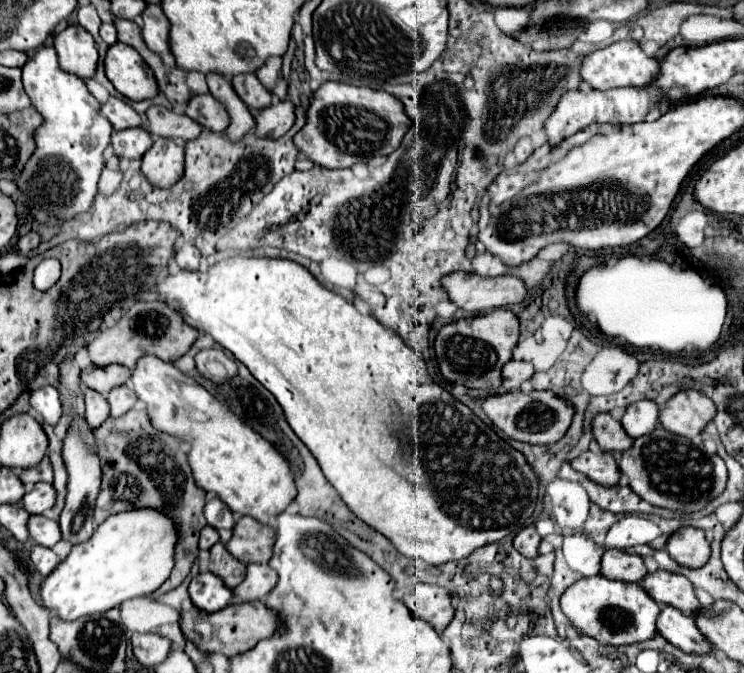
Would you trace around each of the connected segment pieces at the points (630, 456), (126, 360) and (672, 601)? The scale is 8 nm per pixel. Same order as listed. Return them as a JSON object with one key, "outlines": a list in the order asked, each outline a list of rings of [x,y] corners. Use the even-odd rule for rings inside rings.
{"outlines":[[[[660,424],[652,434],[644,434],[634,440],[630,450],[624,450],[618,458],[618,468],[628,476],[630,488],[652,506],[696,512],[714,500],[726,486],[726,466],[718,454],[706,454],[694,440],[670,434]]],[[[136,302],[120,320],[114,324],[114,328],[100,330],[100,334],[88,344],[88,354],[94,366],[108,366],[108,364],[122,364],[126,368],[134,368],[138,358],[146,354],[154,354],[162,358],[164,362],[174,362],[182,354],[188,352],[188,348],[198,338],[198,330],[188,326],[180,314],[170,310],[164,302]]],[[[656,570],[652,574],[646,574],[640,580],[640,586],[660,606],[674,606],[674,608],[688,612],[688,614],[694,614],[700,608],[700,602],[696,600],[692,584],[686,578],[682,578],[680,574]]]]}

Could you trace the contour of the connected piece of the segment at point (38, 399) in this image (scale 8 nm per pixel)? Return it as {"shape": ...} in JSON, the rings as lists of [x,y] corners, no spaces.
{"shape":[[[44,386],[44,388],[34,390],[30,396],[30,406],[44,418],[44,422],[48,422],[52,426],[56,426],[56,422],[62,416],[58,390],[54,386]]]}

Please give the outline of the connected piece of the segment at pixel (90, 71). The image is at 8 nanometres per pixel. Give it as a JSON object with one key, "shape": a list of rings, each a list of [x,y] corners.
{"shape":[[[78,22],[68,24],[54,36],[54,48],[60,68],[80,78],[92,78],[96,72],[98,50],[94,38]]]}

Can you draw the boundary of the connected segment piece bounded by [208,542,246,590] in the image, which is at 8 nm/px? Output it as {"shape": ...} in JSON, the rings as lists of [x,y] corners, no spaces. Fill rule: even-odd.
{"shape":[[[218,542],[218,544],[214,544],[210,548],[210,564],[208,564],[208,570],[214,572],[216,576],[220,576],[222,582],[230,590],[234,590],[242,582],[242,578],[246,574],[246,564],[242,564],[232,554],[228,554],[226,546],[222,542]]]}

